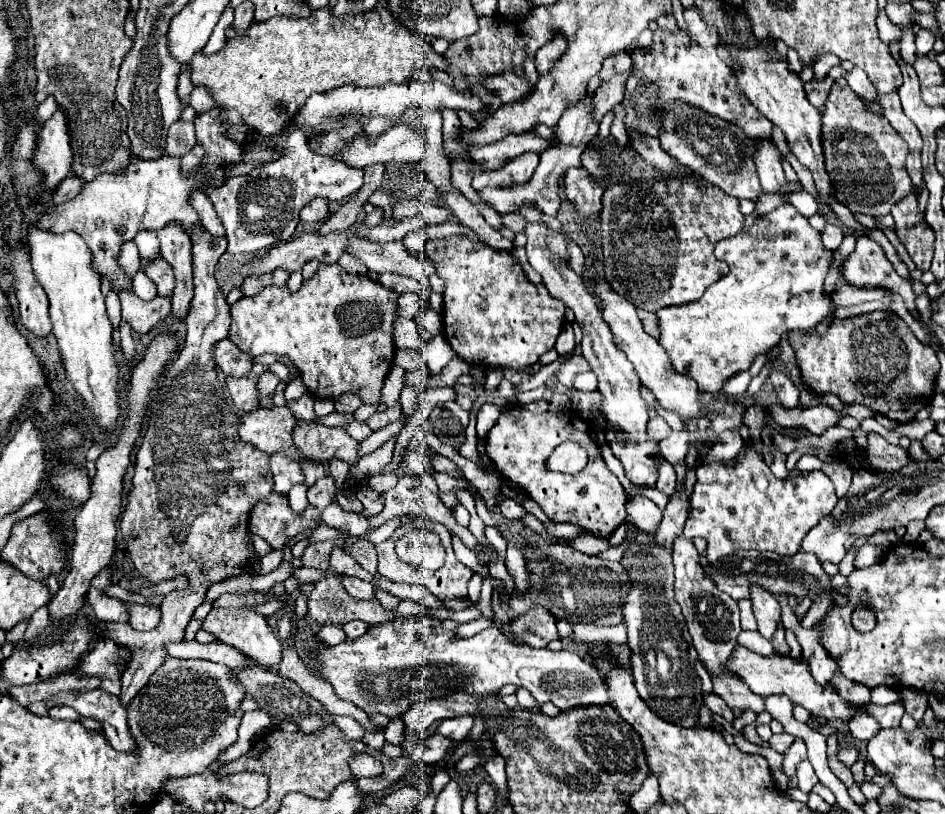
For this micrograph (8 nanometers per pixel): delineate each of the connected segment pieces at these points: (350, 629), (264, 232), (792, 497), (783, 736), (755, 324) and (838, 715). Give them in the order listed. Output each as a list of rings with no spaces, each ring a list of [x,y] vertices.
[[[351,620],[351,622],[347,622],[343,626],[343,630],[345,630],[345,634],[347,634],[349,640],[355,640],[355,638],[363,636],[369,630],[369,624],[363,622],[363,620]]]
[[[295,130],[278,140],[281,156],[267,164],[259,164],[247,176],[231,176],[223,188],[207,188],[203,192],[215,206],[215,212],[229,240],[227,252],[255,254],[277,242],[287,242],[299,222],[301,208],[315,196],[325,196],[329,202],[341,200],[357,192],[363,184],[363,170],[351,168],[329,156],[317,156],[309,150],[307,136]]]
[[[751,448],[741,450],[739,464],[735,468],[727,468],[721,462],[699,464],[695,468],[695,476],[697,482],[693,488],[691,512],[683,534],[687,538],[707,538],[709,563],[749,550],[793,556],[799,552],[803,536],[837,504],[833,482],[821,470],[805,472],[793,480],[779,480]]]
[[[781,732],[781,734],[773,734],[773,736],[771,736],[769,746],[771,746],[773,750],[777,750],[779,754],[783,754],[783,752],[793,744],[793,740],[795,740],[795,736],[791,736],[791,734],[787,734],[787,732]]]
[[[789,202],[765,216],[757,216],[755,224],[751,224],[747,230],[741,230],[737,236],[721,240],[715,246],[715,258],[725,260],[729,272],[713,282],[703,298],[679,306],[667,306],[657,312],[661,322],[659,344],[669,354],[675,372],[691,376],[699,384],[699,390],[715,394],[721,390],[727,378],[747,370],[757,356],[773,348],[781,340],[781,332],[809,330],[825,318],[833,318],[835,292],[823,290],[823,282],[831,270],[833,254],[833,250],[823,246],[821,234]]]
[[[737,646],[733,650],[733,656],[727,660],[727,668],[731,672],[735,672],[737,676],[741,676],[755,694],[759,694],[763,698],[771,696],[771,694],[785,694],[793,704],[799,704],[805,710],[809,710],[811,714],[823,716],[829,722],[835,722],[835,720],[851,722],[855,716],[867,714],[865,706],[853,706],[853,704],[841,700],[841,696],[837,694],[837,690],[831,684],[825,684],[825,686],[815,684],[815,678],[811,676],[811,670],[807,668],[807,662],[803,658],[795,660],[791,656],[777,656],[777,654],[761,656],[743,646]]]

